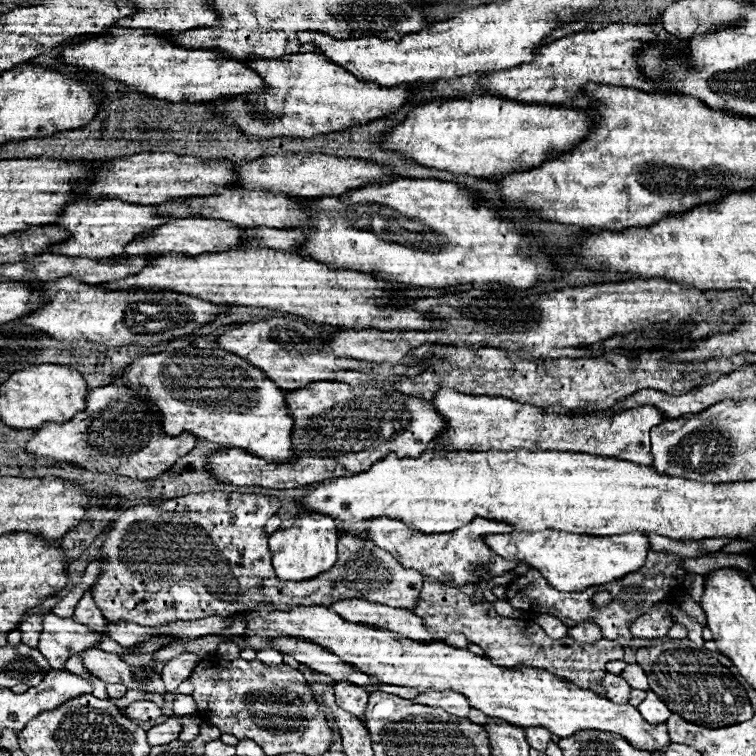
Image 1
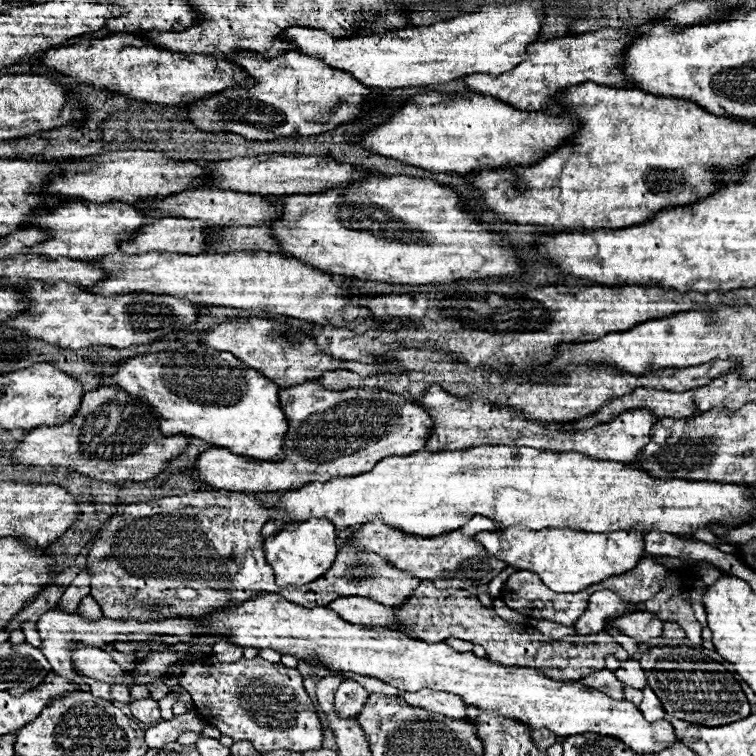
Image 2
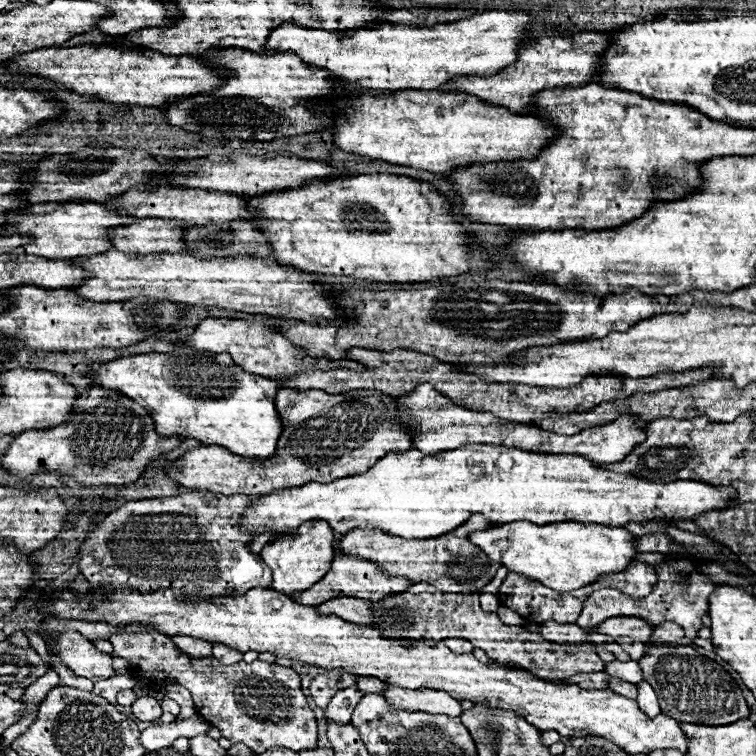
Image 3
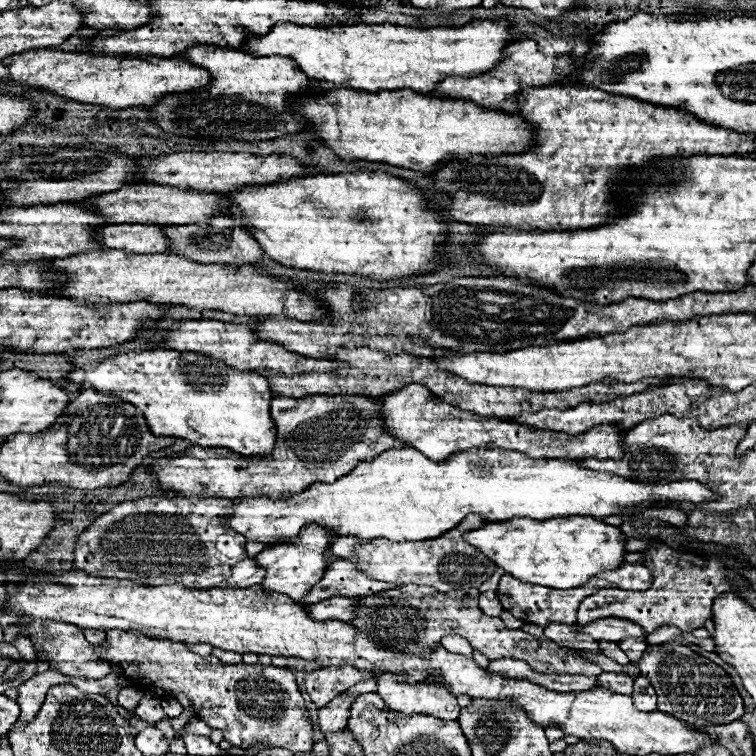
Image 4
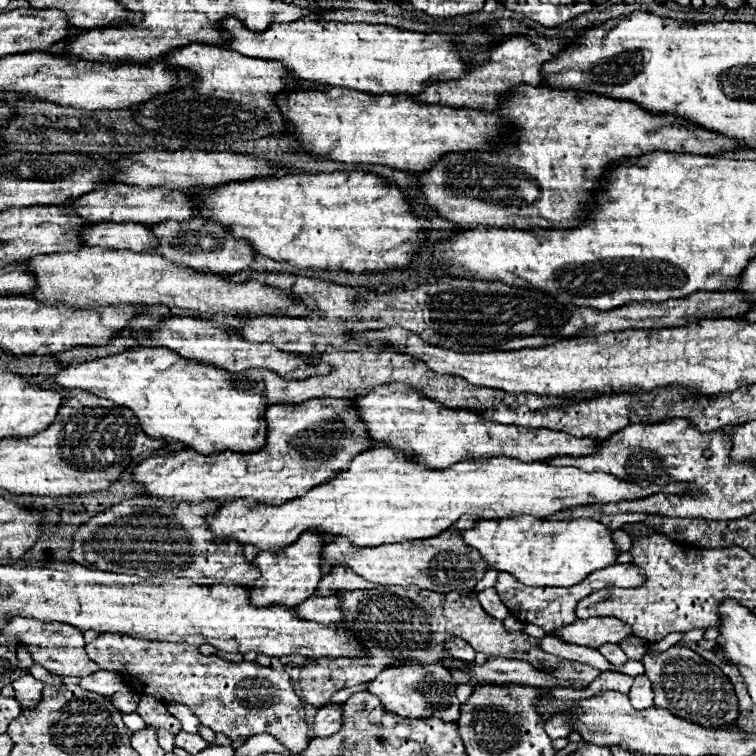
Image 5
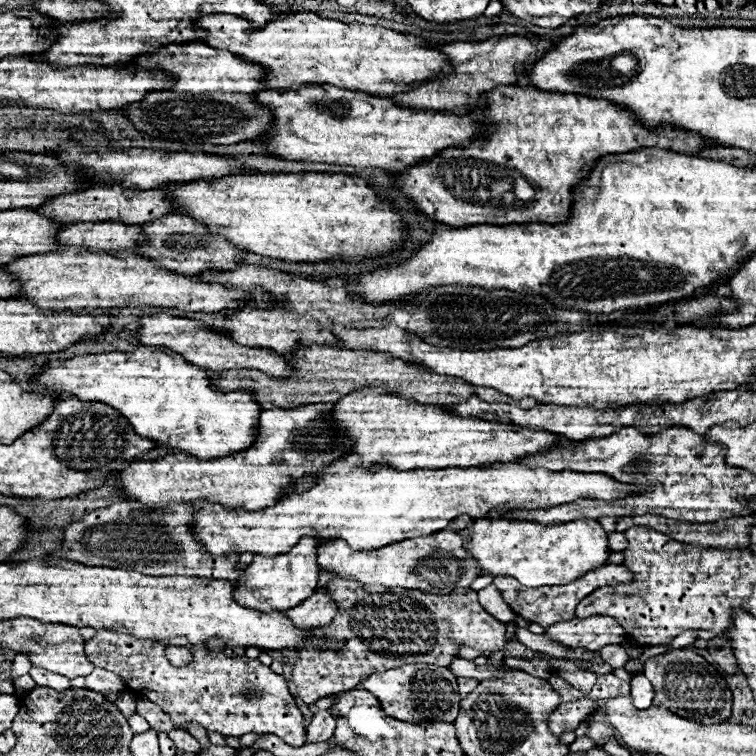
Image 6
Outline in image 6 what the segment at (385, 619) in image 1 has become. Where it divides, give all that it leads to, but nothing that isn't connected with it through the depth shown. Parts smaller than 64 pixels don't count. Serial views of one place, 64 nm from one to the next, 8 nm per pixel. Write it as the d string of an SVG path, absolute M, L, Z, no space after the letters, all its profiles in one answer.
M318 590L302 604L290 608L286 614L292 620L292 624L298 628L320 628L334 620L334 616L338 614L338 608L326 592Z

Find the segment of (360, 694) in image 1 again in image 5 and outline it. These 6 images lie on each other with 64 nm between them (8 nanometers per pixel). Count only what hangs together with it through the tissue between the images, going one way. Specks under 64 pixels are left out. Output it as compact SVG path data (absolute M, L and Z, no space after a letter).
M326 704L318 708L316 720L314 720L314 738L326 738L332 736L342 728L342 704Z

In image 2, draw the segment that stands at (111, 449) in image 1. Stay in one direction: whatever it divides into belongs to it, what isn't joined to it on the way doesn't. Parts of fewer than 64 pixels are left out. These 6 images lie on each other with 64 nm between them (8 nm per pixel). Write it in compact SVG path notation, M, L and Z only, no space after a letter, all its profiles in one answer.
M100 386L84 394L80 410L66 424L30 430L14 450L14 460L26 466L66 466L98 480L150 480L178 458L190 444L188 436L162 436L158 416L150 404L122 392Z

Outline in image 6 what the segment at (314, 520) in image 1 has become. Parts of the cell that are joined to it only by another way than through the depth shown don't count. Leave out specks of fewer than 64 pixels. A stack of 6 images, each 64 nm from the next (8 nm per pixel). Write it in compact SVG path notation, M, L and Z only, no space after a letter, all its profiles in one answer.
M306 536L302 538L290 552L282 556L254 556L252 564L244 570L242 580L236 582L236 592L234 598L252 610L260 612L270 612L270 610L290 610L298 606L302 600L310 598L316 592L318 584L318 562L316 562L316 550L318 550L318 540Z

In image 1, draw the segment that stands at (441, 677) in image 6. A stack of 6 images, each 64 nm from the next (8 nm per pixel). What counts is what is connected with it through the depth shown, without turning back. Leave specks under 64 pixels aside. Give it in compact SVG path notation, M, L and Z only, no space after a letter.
M424 692L414 702L442 708L456 718L468 718L468 712L470 712L470 704L466 696L462 696L460 692Z

